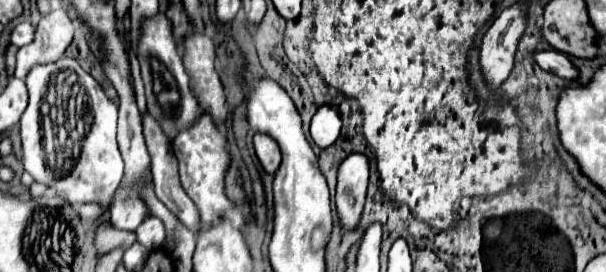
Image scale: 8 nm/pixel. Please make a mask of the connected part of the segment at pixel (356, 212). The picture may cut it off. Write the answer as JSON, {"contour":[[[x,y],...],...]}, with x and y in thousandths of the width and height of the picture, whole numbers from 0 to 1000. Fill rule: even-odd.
{"contour":[[[594,559],[574,566],[558,618],[558,691],[553,743],[561,816],[568,838],[587,838],[604,735],[607,684],[607,581]]]}

